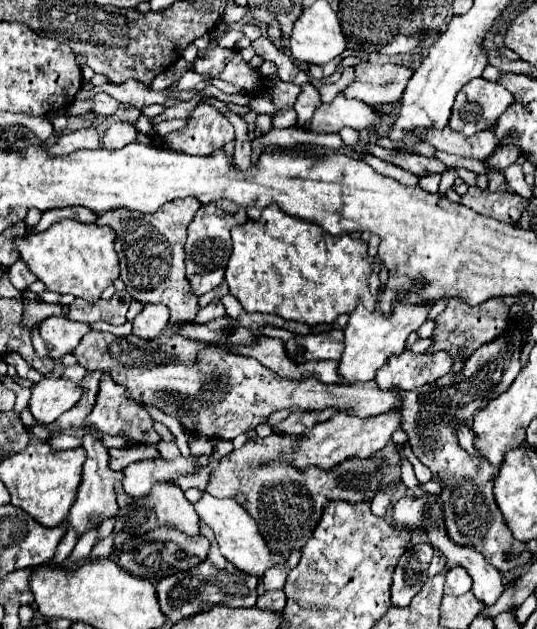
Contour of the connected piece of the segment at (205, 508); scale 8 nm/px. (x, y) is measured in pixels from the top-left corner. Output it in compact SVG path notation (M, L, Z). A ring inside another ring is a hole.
M203 491L201 499L195 503L195 511L201 517L201 521L213 529L221 555L227 561L231 561L237 569L261 577L269 567L285 561L281 555L273 555L269 551L267 543L263 541L263 537L257 531L257 523L251 519L251 515L247 515L247 511L239 503L235 503L235 499L217 499L217 497L209 495L207 491Z

